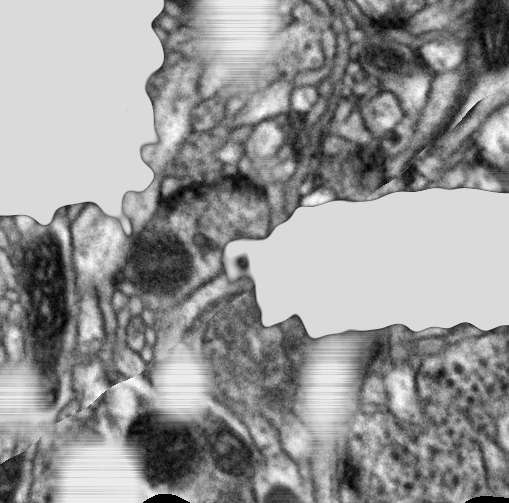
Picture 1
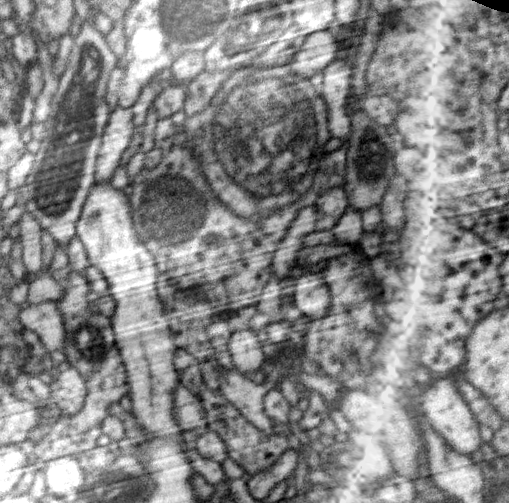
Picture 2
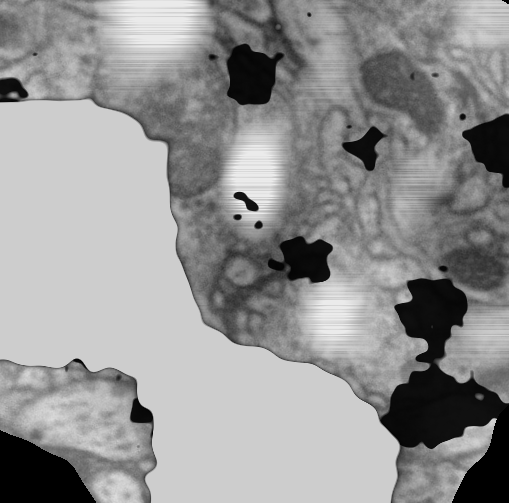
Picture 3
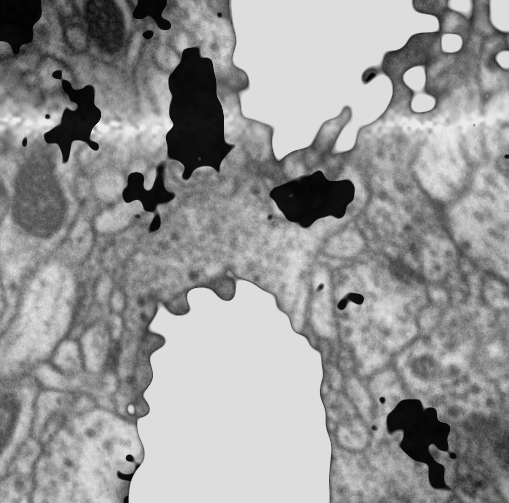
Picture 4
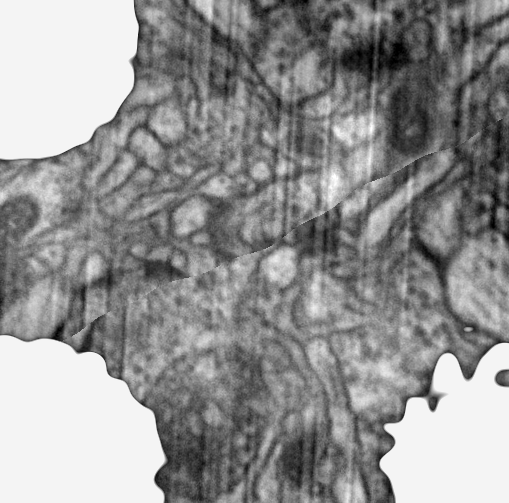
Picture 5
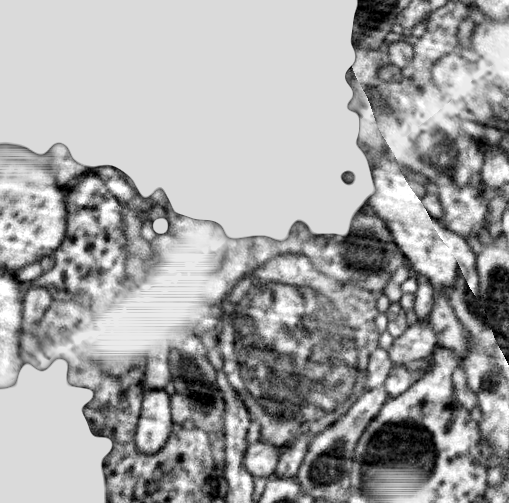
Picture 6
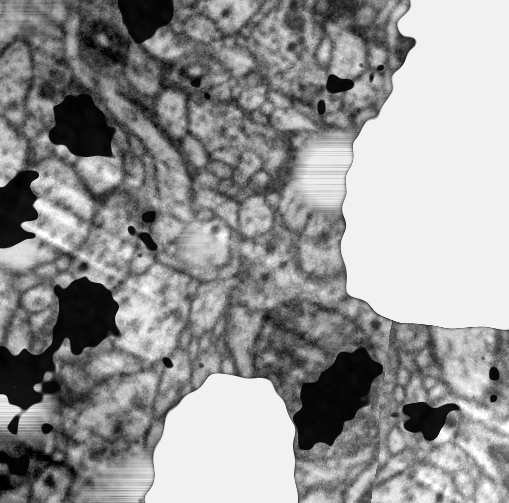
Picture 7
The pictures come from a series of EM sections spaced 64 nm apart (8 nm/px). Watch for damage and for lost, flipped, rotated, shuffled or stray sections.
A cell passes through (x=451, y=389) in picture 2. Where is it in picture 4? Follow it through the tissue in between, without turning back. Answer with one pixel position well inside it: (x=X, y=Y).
(x=443, y=170)

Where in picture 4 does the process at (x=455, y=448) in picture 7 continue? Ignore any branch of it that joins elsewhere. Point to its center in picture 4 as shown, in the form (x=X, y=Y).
(x=49, y=403)

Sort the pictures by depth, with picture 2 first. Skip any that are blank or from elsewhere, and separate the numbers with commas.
2, 1, 6, 5, 7, 3, 4

